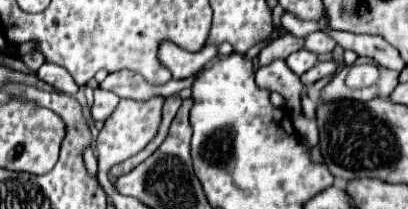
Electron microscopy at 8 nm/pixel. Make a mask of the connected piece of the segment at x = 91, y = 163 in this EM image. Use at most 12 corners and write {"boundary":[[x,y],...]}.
{"boundary":[[92,146],[83,151],[89,174],[97,175],[98,161]]}

